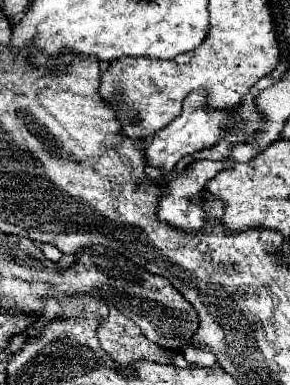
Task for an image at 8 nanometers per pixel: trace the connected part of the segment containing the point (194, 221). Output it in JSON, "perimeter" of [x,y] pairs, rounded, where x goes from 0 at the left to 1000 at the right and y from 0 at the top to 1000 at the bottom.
{"perimeter":[[[676,418],[655,439],[600,460],[559,501],[545,566],[641,605],[683,605],[703,590],[703,548],[690,543],[683,506],[710,486],[710,470],[752,455],[772,423],[779,418]]]}

